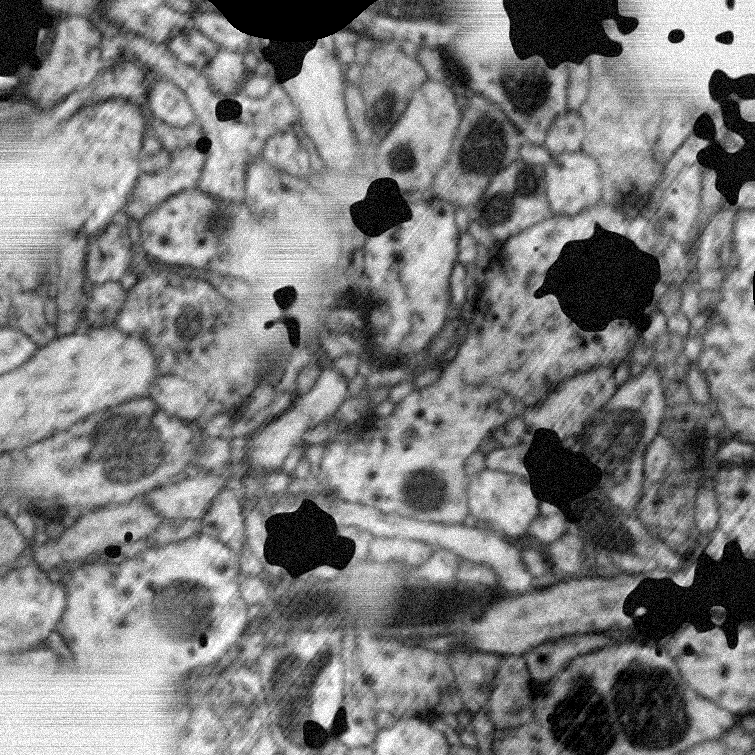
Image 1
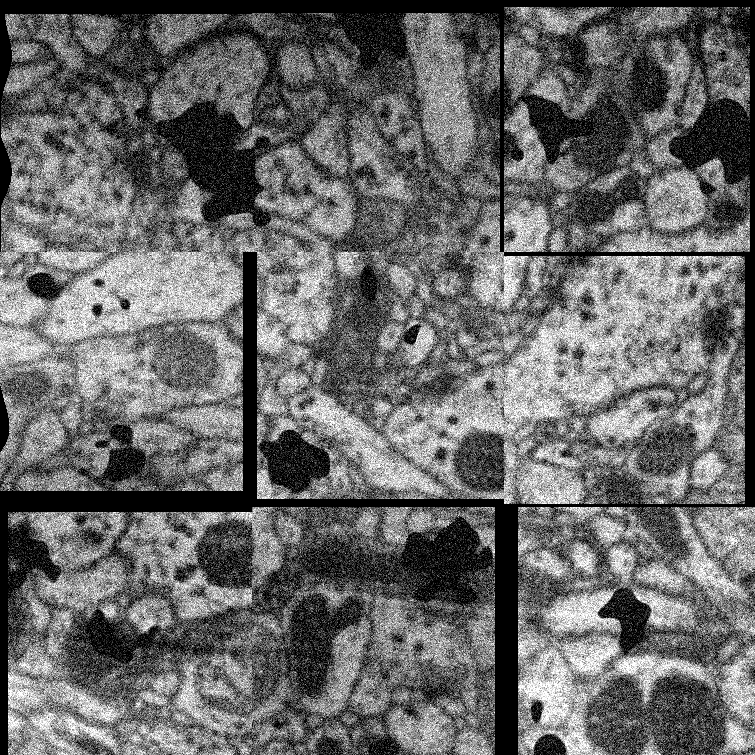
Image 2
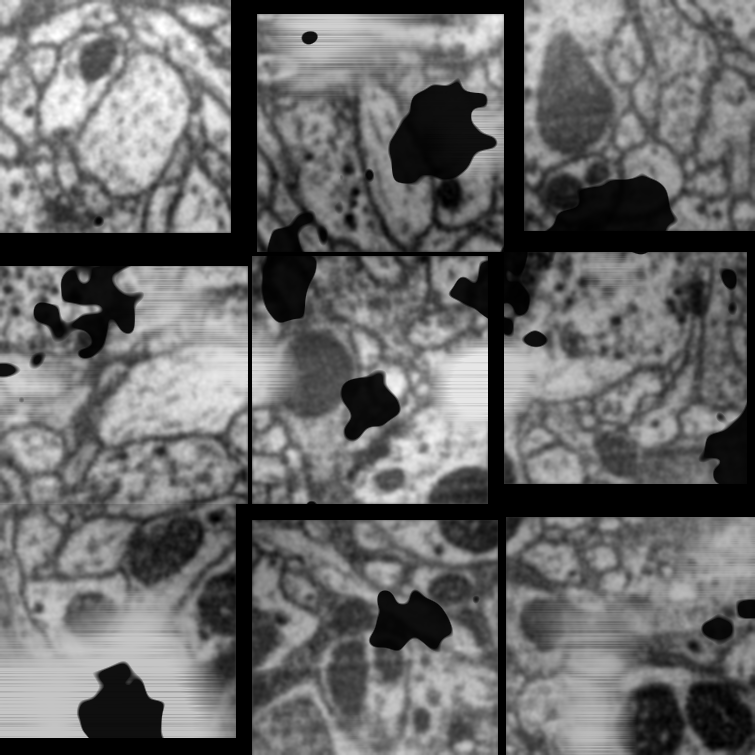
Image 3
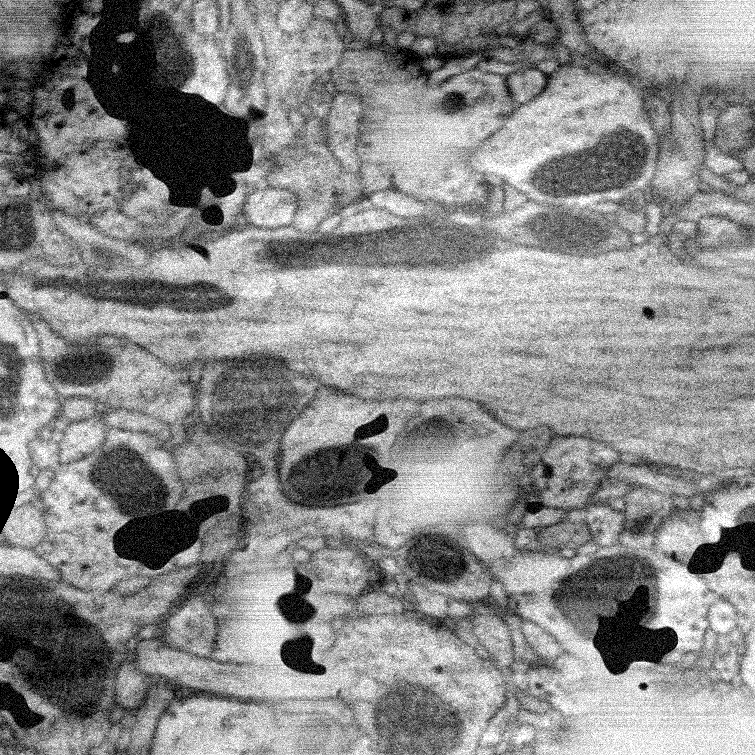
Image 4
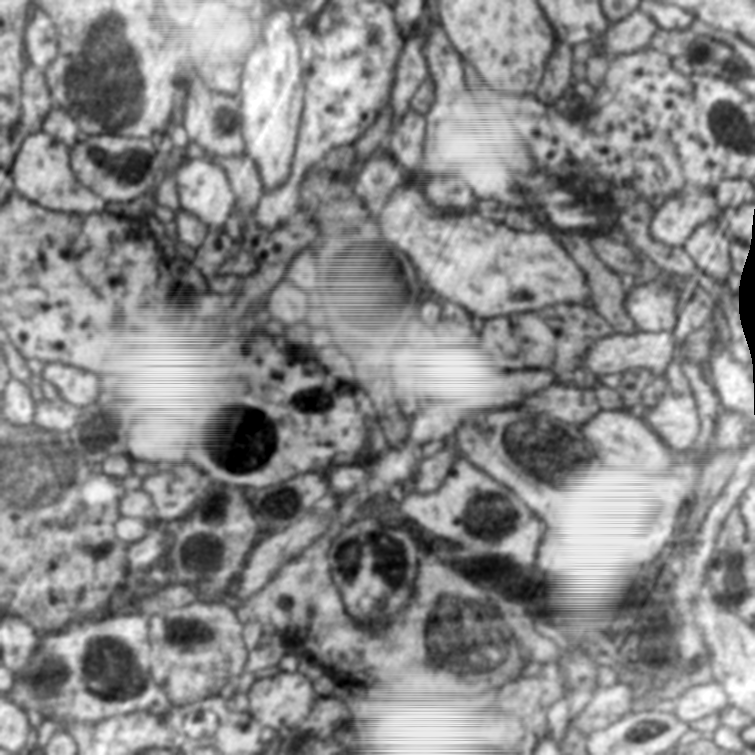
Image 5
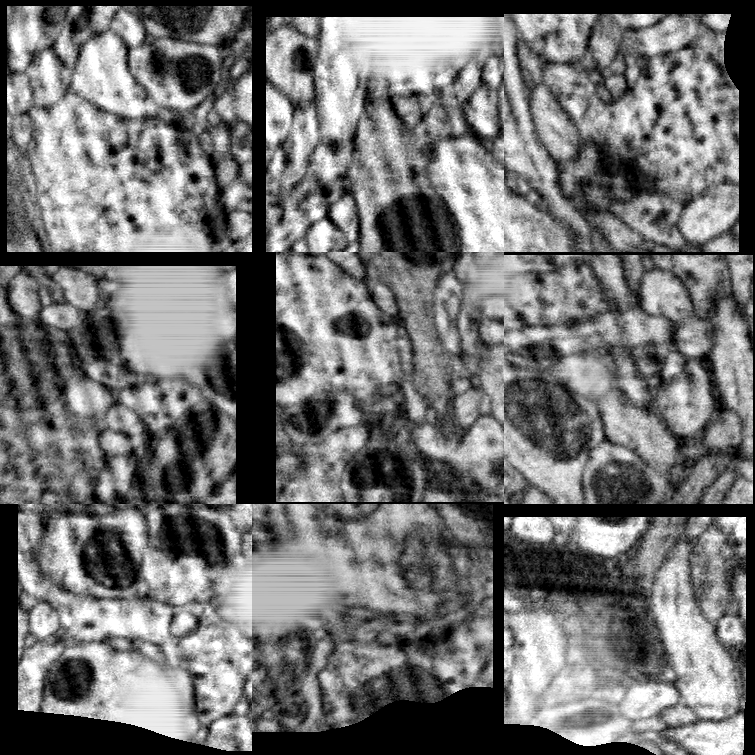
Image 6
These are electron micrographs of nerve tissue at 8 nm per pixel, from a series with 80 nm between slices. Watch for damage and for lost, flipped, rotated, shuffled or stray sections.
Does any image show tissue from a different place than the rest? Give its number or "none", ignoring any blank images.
4

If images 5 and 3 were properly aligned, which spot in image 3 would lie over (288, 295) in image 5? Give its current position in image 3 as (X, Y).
(393, 368)

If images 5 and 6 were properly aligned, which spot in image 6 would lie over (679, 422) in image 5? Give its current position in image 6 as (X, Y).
(682, 411)

